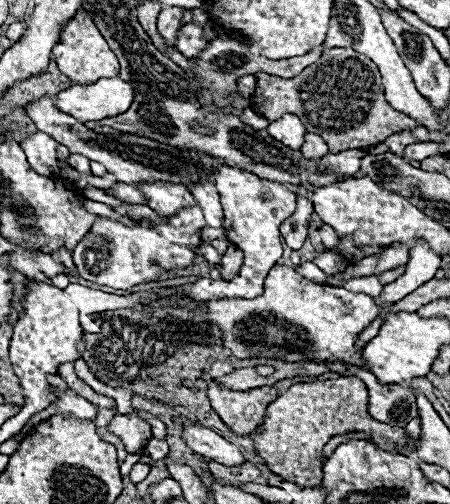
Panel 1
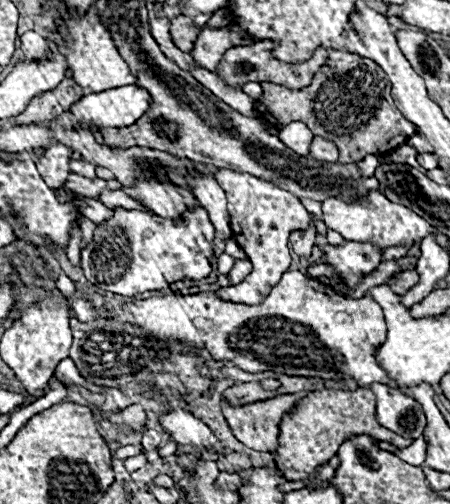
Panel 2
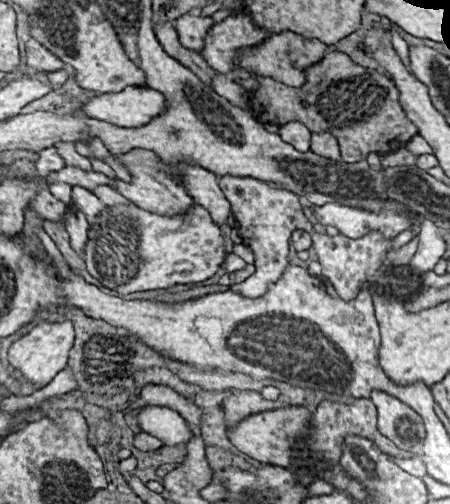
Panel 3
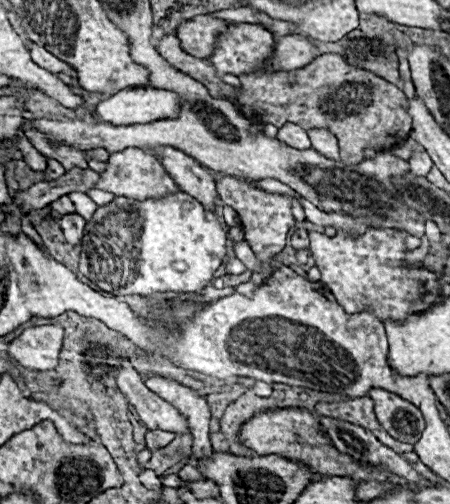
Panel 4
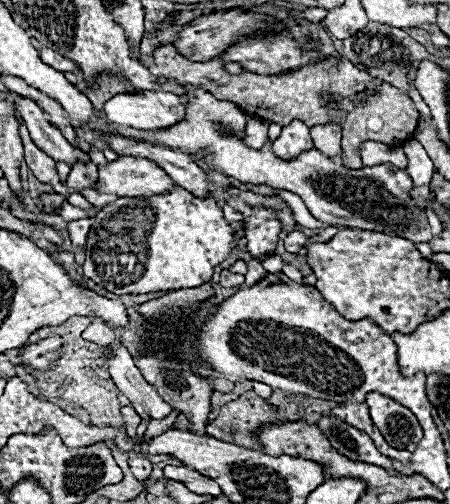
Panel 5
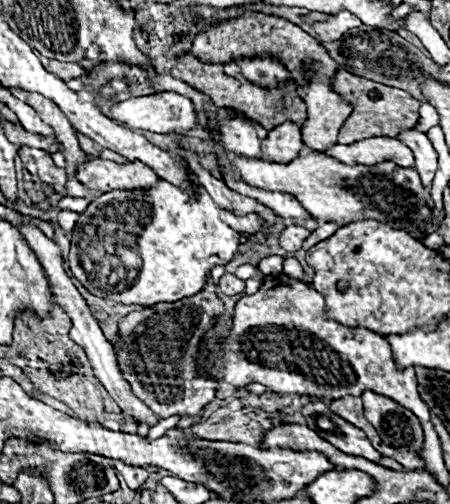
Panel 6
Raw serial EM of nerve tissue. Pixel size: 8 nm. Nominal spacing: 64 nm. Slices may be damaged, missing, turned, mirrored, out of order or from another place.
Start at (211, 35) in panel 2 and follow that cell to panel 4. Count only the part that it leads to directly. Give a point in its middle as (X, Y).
(243, 49)

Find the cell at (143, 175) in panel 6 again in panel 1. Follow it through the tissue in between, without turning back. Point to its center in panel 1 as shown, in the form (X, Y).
(168, 199)

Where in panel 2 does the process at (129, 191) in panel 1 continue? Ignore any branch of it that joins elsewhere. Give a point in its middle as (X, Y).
(112, 199)

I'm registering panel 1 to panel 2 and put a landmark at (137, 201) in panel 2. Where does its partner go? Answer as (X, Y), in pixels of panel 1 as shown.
(127, 193)

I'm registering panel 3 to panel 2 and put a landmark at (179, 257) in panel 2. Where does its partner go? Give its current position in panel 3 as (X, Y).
(182, 259)

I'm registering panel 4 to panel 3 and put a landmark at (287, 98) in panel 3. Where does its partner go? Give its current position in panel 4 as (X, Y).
(287, 101)

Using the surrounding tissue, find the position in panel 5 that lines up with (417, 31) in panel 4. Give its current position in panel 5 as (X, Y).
(423, 34)

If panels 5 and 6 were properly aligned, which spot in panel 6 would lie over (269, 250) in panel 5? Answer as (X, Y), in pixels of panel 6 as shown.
(269, 251)

